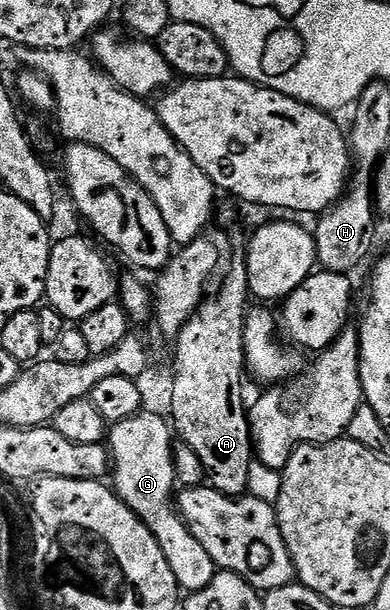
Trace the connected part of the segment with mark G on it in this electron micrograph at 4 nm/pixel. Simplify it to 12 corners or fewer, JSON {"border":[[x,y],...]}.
{"border":[[169,420],[106,435],[116,496],[148,526],[181,592],[218,568],[176,509]]}

